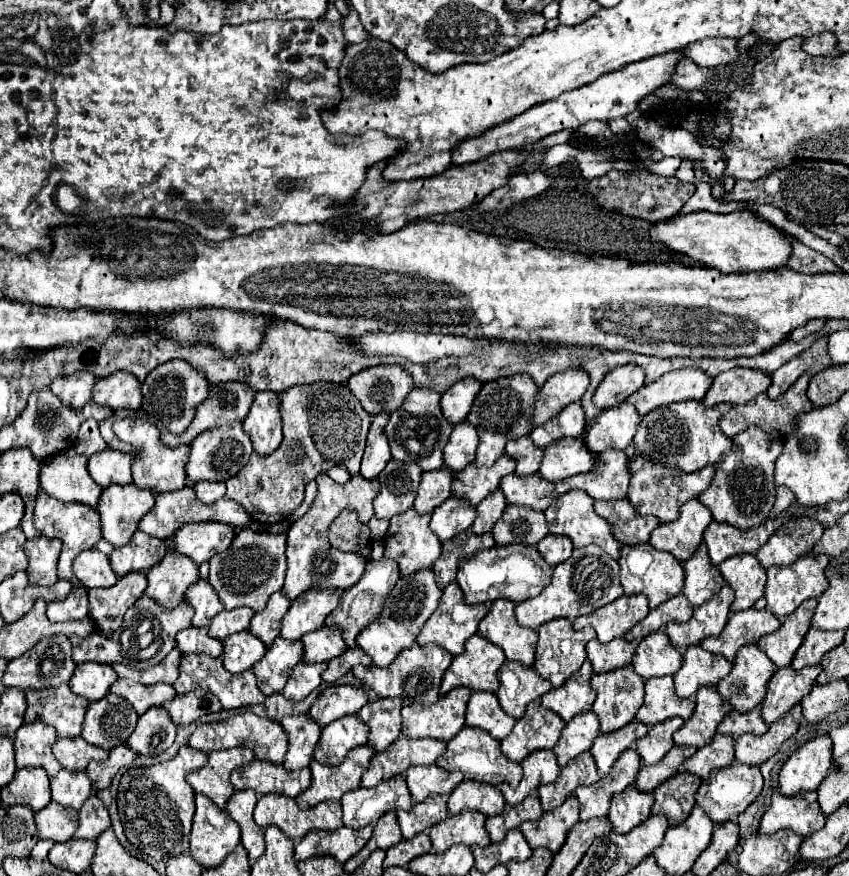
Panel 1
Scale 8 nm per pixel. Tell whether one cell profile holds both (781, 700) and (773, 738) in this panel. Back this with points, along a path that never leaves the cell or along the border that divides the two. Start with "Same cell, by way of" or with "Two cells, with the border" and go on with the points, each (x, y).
Two cells, with the border (769, 726), (773, 725), (774, 723), (777, 723), (790, 709), (794, 708), (794, 705), (800, 704)

